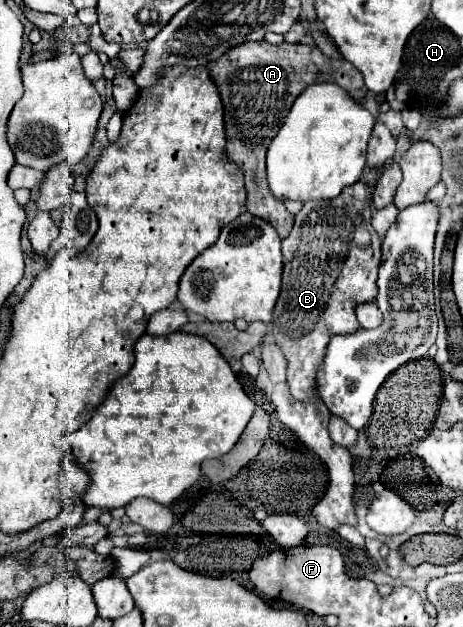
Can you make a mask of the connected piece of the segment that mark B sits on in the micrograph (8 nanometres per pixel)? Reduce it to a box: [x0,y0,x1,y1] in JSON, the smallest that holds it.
[273,170,381,400]

